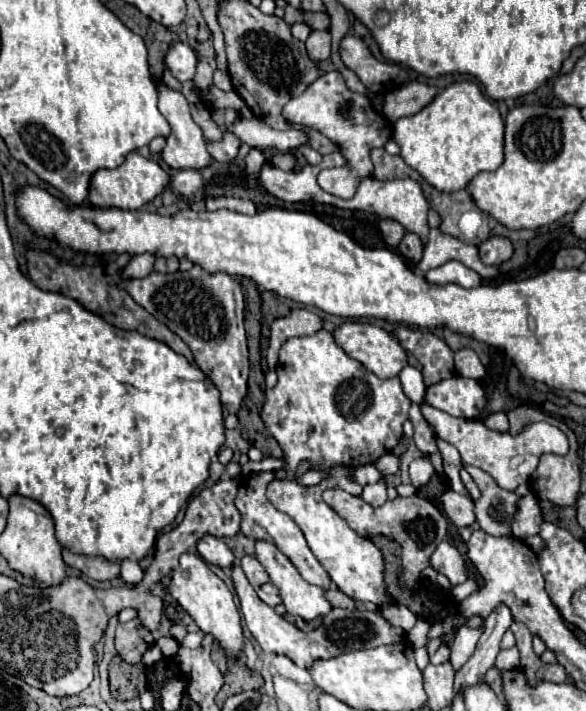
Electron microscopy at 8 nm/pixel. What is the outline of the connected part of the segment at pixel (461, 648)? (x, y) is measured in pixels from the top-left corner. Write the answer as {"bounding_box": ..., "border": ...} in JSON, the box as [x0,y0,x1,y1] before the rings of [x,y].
{"bounding_box":[450,624,484,670],"border":[[[466,624],[458,630],[458,634],[452,642],[452,656],[450,656],[450,662],[452,662],[454,670],[460,670],[470,660],[482,632],[484,632],[484,624],[478,626],[478,628],[472,628],[472,626]]]}

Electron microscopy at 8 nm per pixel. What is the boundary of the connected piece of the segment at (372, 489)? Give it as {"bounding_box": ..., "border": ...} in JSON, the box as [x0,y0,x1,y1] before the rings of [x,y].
{"bounding_box":[362,476,386,506],"border":[[[382,476],[380,482],[372,484],[372,486],[366,486],[364,492],[362,492],[362,500],[368,502],[370,506],[382,506],[386,502],[386,478]]]}

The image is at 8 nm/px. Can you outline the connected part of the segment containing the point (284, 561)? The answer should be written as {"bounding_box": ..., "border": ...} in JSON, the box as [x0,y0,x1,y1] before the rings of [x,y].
{"bounding_box":[256,540,332,622],"border":[[[258,540],[256,542],[256,558],[266,568],[268,576],[270,576],[270,582],[280,590],[280,596],[282,596],[282,602],[284,602],[288,614],[296,614],[296,616],[304,618],[306,622],[310,622],[314,618],[326,616],[332,610],[332,604],[324,598],[324,590],[320,586],[312,586],[306,580],[302,580],[302,576],[294,568],[294,564],[274,544]]]}

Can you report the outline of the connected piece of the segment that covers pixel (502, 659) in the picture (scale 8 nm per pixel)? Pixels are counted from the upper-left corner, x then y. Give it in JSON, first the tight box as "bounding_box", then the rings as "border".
{"bounding_box":[496,648,520,670],"border":[[[516,648],[500,650],[500,654],[496,656],[496,668],[498,670],[516,670],[518,664],[520,664],[520,654]]]}

